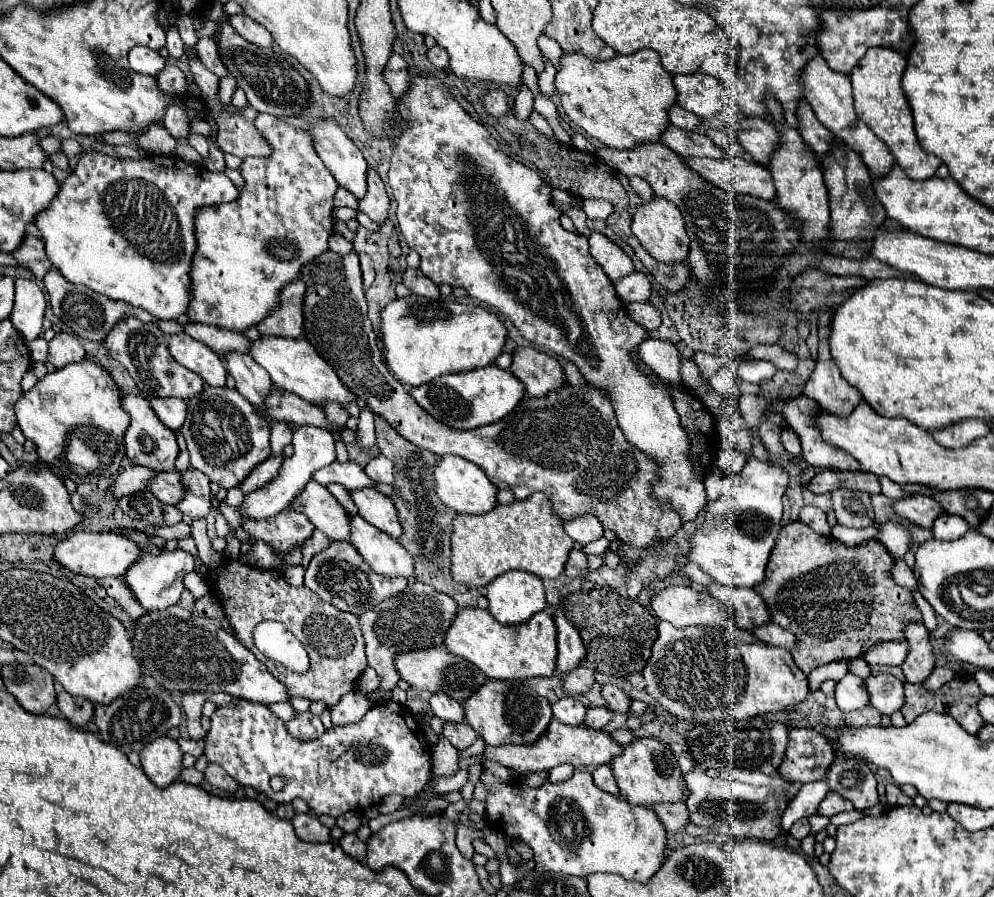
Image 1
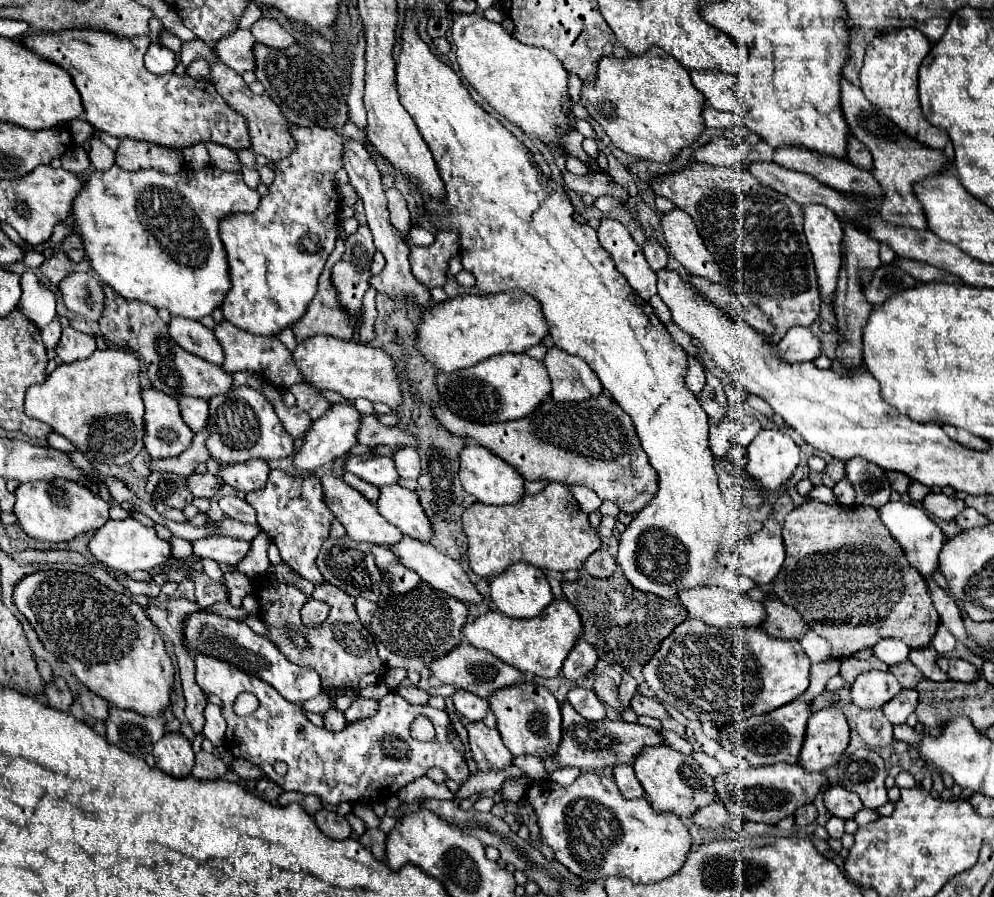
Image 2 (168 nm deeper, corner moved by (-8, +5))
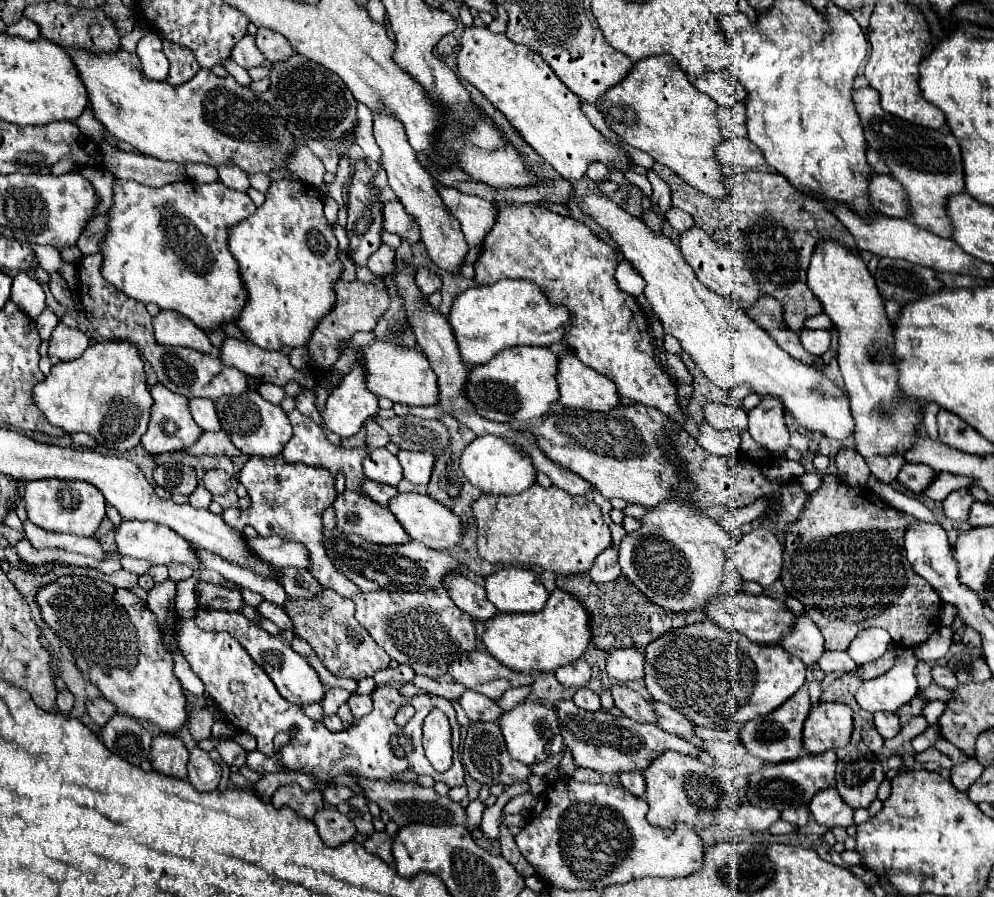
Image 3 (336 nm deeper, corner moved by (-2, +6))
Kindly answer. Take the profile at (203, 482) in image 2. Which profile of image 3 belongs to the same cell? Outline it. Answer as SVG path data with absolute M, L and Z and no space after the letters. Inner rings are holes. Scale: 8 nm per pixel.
M207 471L201 483L203 483L205 489L211 491L213 495L223 495L223 493L231 487L231 479L229 479L229 475L225 475L223 471Z

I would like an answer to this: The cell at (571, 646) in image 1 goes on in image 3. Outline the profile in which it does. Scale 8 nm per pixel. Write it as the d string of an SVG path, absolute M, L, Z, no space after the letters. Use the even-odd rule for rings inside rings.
M581 657L581 659L565 665L565 667L559 667L559 669L555 671L555 677L557 677L557 681L559 681L561 685L565 685L565 687L581 689L581 687L585 687L585 685L589 683L589 679L591 679L591 667L589 667L589 663Z

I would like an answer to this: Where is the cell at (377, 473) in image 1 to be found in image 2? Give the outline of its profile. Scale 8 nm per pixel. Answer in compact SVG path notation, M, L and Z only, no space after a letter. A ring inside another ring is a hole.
M399 448L393 454L393 460L395 460L397 472L401 478L415 478L417 480L419 470L421 470L421 458L415 448Z

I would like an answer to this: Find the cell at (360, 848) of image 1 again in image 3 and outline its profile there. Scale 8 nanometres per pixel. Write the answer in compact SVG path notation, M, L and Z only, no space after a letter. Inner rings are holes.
M375 831L369 835L369 839L363 843L365 851L381 857L387 865L393 867L393 855L391 855L391 837L385 831Z

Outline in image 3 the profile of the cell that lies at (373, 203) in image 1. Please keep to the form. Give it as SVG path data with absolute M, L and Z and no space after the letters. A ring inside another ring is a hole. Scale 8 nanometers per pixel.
M399 199L383 203L383 229L389 233L397 233L401 239L413 243L419 241L419 227L417 221L405 211Z

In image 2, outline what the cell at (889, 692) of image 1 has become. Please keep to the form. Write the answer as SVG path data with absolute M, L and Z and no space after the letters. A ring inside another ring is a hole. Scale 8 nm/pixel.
M901 690L901 694L895 696L895 700L887 702L883 706L883 714L893 726L903 724L907 720L907 716L917 708L917 702L919 702L917 690Z

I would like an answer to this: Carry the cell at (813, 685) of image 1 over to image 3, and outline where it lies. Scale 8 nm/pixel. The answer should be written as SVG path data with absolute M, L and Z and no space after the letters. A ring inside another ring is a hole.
M805 683L779 709L771 711L769 715L761 715L761 717L757 717L753 721L743 723L739 727L739 739L745 745L747 753L763 759L765 763L781 763L781 761L797 759L803 753L803 747L801 747L801 731L803 731L803 723L807 719L809 709L811 709L811 701L809 701L809 689L807 689L807 683Z

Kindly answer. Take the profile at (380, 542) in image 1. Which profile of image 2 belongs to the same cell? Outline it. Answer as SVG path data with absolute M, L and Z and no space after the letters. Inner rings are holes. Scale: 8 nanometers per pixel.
M405 536L399 544L393 546L393 552L399 556L399 562L411 570L415 570L423 582L429 582L431 586L435 586L437 590L443 590L445 594L465 602L465 604L481 604L485 598L479 594L479 590L475 588L475 584L469 580L469 576L465 574L465 570L461 568L461 564L445 554L441 554L437 548L433 548L431 544L423 544L419 540L413 540L409 536Z

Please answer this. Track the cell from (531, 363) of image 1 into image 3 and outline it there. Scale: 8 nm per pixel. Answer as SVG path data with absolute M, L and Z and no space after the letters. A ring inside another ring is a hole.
M573 353L559 355L557 363L559 403L573 409L609 411L617 405L617 387L605 375L583 365Z

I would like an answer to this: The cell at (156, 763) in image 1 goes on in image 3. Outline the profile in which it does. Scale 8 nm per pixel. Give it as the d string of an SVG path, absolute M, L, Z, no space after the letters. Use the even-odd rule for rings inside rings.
M161 733L159 737L153 739L149 761L155 771L169 775L169 777L185 779L187 777L187 759L189 759L189 753L177 735Z

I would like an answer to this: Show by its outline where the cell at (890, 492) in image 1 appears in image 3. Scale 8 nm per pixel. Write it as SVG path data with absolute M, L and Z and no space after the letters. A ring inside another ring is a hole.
M939 473L933 479L933 485L929 485L923 495L933 499L933 501L943 501L951 491L955 489L965 489L971 487L971 479L967 477L959 477L959 475L951 475L951 473Z

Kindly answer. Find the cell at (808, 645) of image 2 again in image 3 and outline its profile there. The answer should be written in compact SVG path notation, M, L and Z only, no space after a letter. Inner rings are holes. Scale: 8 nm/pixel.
M823 651L823 655L817 661L819 669L823 673L831 673L831 671L853 671L857 669L857 663L853 663L853 659L847 653L831 653L831 651Z

